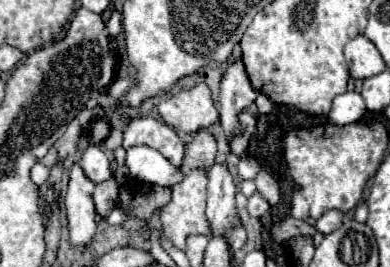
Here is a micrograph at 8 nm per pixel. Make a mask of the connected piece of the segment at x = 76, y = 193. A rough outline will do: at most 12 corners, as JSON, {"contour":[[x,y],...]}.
{"contour":[[71,168],[65,196],[69,244],[95,238],[95,184]]}

